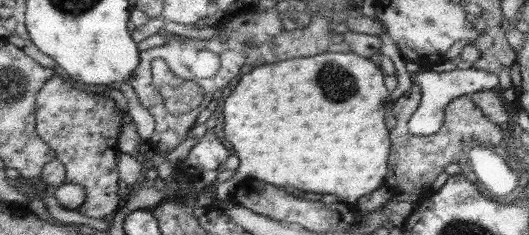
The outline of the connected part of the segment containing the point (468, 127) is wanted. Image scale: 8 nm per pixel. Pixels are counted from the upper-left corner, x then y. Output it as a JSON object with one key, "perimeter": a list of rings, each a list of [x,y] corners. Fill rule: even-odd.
{"perimeter":[[[412,82],[409,89],[403,92],[396,101],[387,105],[388,111],[396,120],[396,126],[389,131],[388,173],[383,181],[383,185],[391,193],[414,193],[423,196],[430,189],[434,178],[444,171],[444,167],[458,161],[462,143],[480,141],[487,146],[494,147],[502,139],[502,130],[473,105],[469,95],[457,97],[446,103],[443,122],[439,130],[431,136],[412,135],[407,130],[407,121],[416,111],[419,99],[419,87]]]}

